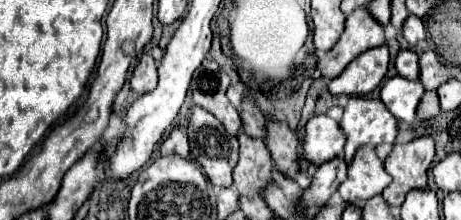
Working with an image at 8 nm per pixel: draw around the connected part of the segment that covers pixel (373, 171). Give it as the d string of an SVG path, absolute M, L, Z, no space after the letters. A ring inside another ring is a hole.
M361 146L349 164L349 176L339 186L339 194L345 202L353 204L357 200L367 200L381 194L389 182L391 178L383 168L383 160L377 158L373 148Z

